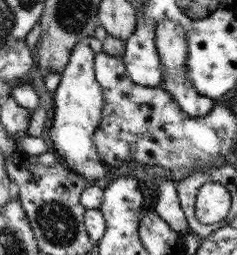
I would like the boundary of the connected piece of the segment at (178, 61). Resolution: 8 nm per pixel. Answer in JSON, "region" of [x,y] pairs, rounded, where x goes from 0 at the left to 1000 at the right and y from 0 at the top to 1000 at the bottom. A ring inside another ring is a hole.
{"region":[[[688,75],[688,86],[671,82],[671,204],[688,212],[684,271],[692,290],[705,290],[705,322],[684,322],[688,353],[700,353],[734,388],[751,400],[751,412],[768,420],[781,447],[810,459],[857,463],[857,455],[882,447],[899,427],[911,392],[852,373],[789,310],[785,290],[793,278],[793,188],[785,153],[785,118],[776,102],[730,75]]]}

